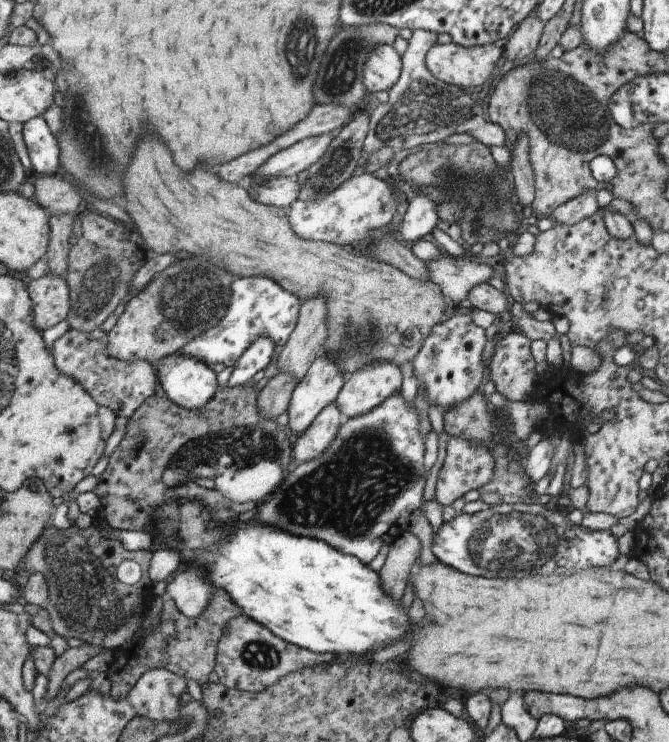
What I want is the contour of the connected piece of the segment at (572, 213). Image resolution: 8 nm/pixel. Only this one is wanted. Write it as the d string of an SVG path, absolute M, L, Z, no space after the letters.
M583 192L579 196L575 196L573 200L561 204L551 214L551 220L555 220L557 224L573 226L573 224L593 216L597 210L599 210L599 206L597 206L597 200L595 200L595 192Z

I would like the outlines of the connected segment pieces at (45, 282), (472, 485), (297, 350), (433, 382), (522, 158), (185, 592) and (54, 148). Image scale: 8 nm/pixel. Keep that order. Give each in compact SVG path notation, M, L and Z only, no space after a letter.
M47 274L39 280L31 280L29 292L35 302L35 324L41 330L57 326L61 320L67 320L73 312L73 296L67 278Z
M451 436L447 440L445 450L447 452L443 458L443 466L441 466L441 472L437 474L435 500L441 506L451 506L453 500L461 498L469 490L479 490L481 486L485 486L493 478L495 456L491 456L491 450L487 448L487 444L473 444L471 440L457 438L457 436Z
M315 296L301 308L297 330L287 346L277 354L277 368L281 374L289 372L305 378L311 366L321 358L329 342L329 300Z
M459 314L453 316L449 320L441 320L437 326L433 326L433 330L429 332L429 338L425 338L423 348L419 350L419 354L413 358L413 372L417 378L417 386L419 382L425 386L425 396L429 398L429 406L433 402L441 404L443 410L447 412L449 408L457 406L459 402L471 398L475 394L475 390L481 388L481 382L487 378L487 368L481 364L481 354L483 354L483 344L485 344L485 330L481 330L479 326L475 326L471 322L473 314Z
M519 134L517 146L509 154L511 154L511 174L513 174L519 204L523 208L531 206L535 198L535 182L529 166L529 138L525 134Z
M187 564L189 568L185 570L185 572L175 572L175 580L173 582L169 582L167 584L167 598L173 598L175 600L175 604L177 604L177 608L185 614L185 616L189 616L189 618L199 618L205 610L207 610L207 606L209 606L209 594L211 594L211 584L205 580L207 578L207 574L199 568L191 568L191 564Z
M35 118L23 126L23 140L27 144L31 162L33 162L33 176L57 176L57 170L63 168L63 148L55 132L51 130L45 118Z

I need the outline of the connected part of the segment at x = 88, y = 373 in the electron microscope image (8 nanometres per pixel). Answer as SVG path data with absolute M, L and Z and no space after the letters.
M69 328L69 332L53 344L51 352L61 372L77 378L89 390L89 394L97 398L101 406L113 408L119 416L131 418L147 400L151 400L151 396L155 396L161 390L159 376L157 376L155 366L149 360L125 362L125 360L113 358L109 354L109 340L111 340L109 336L111 334L103 332L101 328L97 328L95 332Z

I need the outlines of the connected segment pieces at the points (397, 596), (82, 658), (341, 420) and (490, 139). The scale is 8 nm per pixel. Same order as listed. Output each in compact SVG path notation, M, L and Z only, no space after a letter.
M405 534L389 546L385 564L377 574L381 578L381 588L385 588L385 594L393 602L399 602L403 596L407 578L415 566L415 558L419 556L419 548L421 544L415 534Z
M83 644L79 648L69 648L61 656L57 656L51 670L49 670L49 674L47 674L49 694L45 696L45 704L49 704L59 694L59 688L63 686L63 680L67 680L75 670L79 670L85 662L89 662L101 650L105 652L105 648L95 648L91 644Z
M329 404L315 420L315 424L303 434L295 438L295 450L297 450L297 460L301 464L311 462L325 454L333 440L337 438L341 426L349 422L349 416L345 416L339 408L339 404Z
M413 30L409 38L409 46L403 52L403 70L401 78L395 82L395 86L389 90L389 100L385 104L379 104L369 114L369 132L363 140L363 150L371 156L381 148L395 148L395 150L419 150L421 146L431 146L447 140L451 134L467 132L473 136L473 140L489 146L489 148L501 148L505 144L505 132L501 126L493 122L485 122L479 114L481 106L475 96L479 96L473 90L465 90L459 86L451 86L437 76L431 74L431 70L425 64L425 54L431 46L435 46L437 32L429 30Z

